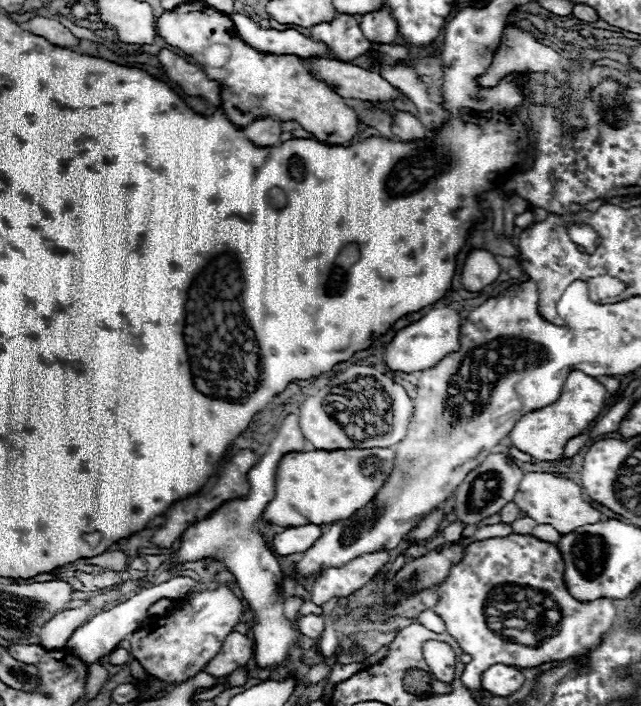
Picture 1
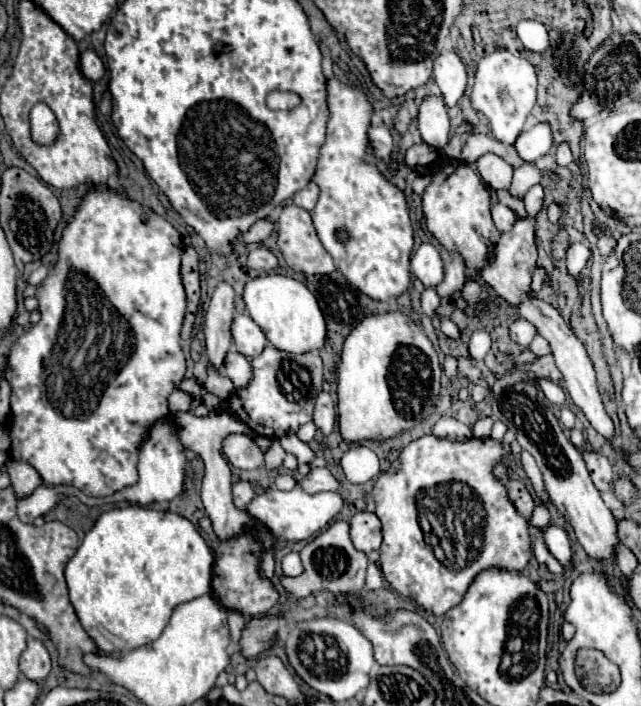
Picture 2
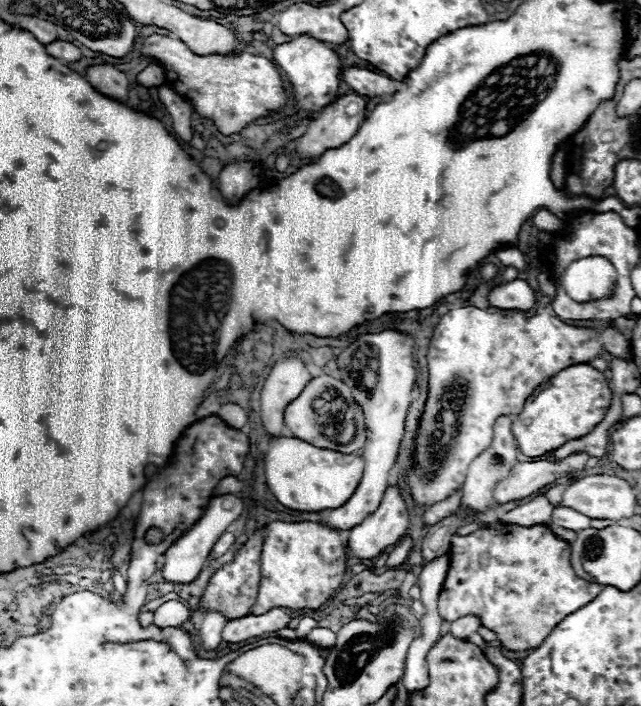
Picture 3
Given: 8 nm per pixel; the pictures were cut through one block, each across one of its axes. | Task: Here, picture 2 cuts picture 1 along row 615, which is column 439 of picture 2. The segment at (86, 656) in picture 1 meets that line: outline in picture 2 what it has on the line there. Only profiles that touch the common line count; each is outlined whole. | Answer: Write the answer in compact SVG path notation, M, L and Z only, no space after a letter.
M428 96L422 102L420 114L418 114L418 128L420 128L422 140L430 146L444 146L450 140L448 110L440 96Z

